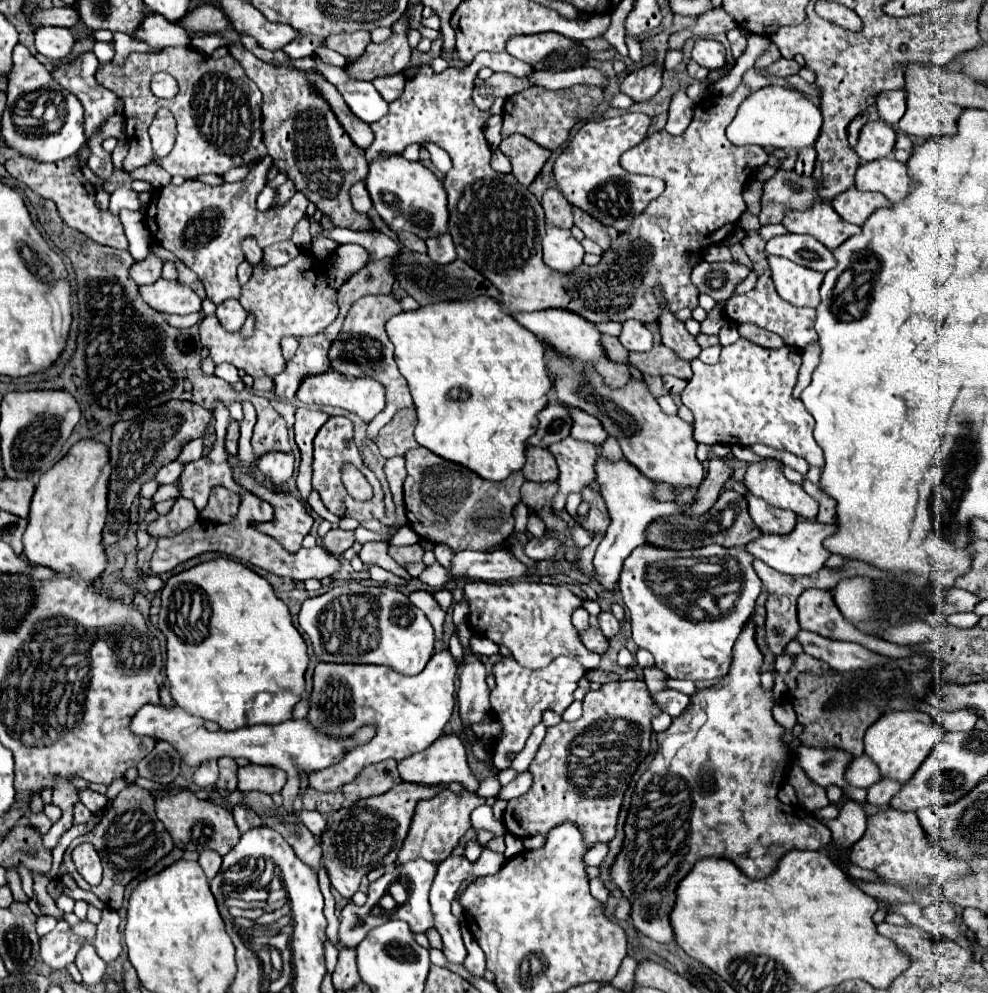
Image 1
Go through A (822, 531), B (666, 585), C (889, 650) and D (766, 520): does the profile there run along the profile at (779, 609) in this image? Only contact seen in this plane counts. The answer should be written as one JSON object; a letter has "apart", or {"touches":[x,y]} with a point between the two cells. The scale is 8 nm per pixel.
{"A":{"touches":[786,573]},"B":{"touches":[757,574]},"C":{"touches":[799,596]},"D":"apart"}

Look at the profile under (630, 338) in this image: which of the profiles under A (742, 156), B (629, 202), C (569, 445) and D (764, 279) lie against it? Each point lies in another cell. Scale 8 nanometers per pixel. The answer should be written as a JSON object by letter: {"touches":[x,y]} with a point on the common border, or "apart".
{"A":{"touches":[634,320]},"B":"apart","C":"apart","D":"apart"}

